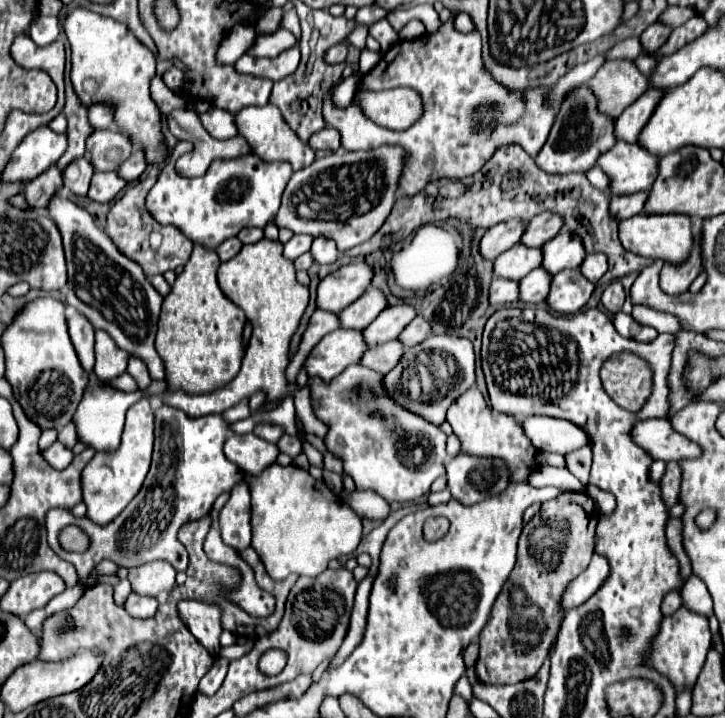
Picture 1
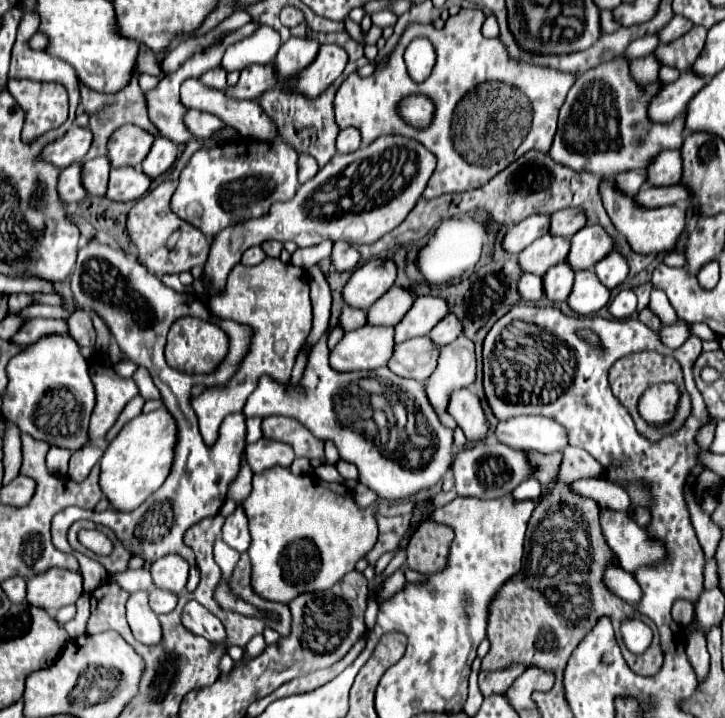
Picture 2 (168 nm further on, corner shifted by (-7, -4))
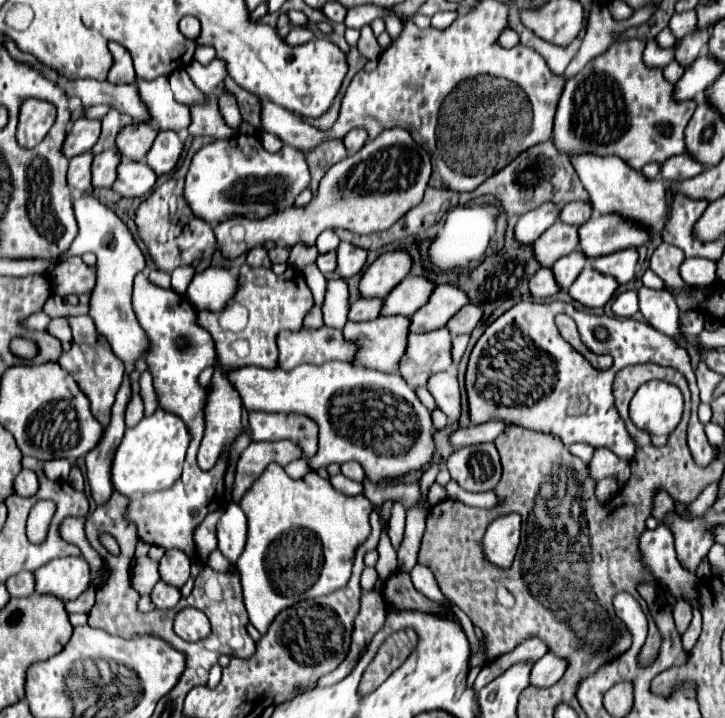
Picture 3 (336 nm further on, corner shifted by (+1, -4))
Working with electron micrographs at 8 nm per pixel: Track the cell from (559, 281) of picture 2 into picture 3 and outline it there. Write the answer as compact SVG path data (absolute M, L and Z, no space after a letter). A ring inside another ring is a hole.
M574 251L566 257L560 257L554 265L552 265L552 271L556 275L556 281L558 285L568 291L568 287L576 281L576 277L580 275L580 271L584 269L588 257L582 253L582 251Z

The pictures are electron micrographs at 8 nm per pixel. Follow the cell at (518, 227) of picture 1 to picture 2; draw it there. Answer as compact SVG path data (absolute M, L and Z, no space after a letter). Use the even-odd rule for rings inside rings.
M530 215L524 221L510 227L502 239L502 249L510 255L518 255L524 251L532 241L544 237L550 229L550 217L548 215Z

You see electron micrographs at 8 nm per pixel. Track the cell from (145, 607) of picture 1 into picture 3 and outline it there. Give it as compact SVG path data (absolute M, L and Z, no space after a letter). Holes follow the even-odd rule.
M158 581L154 585L154 591L152 591L152 603L158 607L158 609L172 609L178 601L180 601L180 589L178 587L172 587L164 581Z

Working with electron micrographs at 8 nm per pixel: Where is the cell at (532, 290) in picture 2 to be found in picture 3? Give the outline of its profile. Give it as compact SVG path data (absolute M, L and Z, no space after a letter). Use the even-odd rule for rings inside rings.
M542 267L532 279L530 279L530 293L534 297L552 297L560 291L554 275L552 275L552 269L550 267Z

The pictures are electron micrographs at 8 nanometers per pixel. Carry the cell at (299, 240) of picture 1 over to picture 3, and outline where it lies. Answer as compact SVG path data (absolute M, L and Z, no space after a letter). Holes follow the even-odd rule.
M330 231L330 235L328 235L328 233L322 233L322 235L316 239L316 247L318 247L320 253L334 251L334 249L338 247L338 243L340 243L340 237L338 237L334 231Z

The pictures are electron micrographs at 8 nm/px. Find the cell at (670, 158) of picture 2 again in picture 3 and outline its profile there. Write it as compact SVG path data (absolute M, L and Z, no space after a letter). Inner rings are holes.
M674 155L672 159L662 163L662 179L666 181L684 181L700 175L706 167L702 163L696 163L690 155Z

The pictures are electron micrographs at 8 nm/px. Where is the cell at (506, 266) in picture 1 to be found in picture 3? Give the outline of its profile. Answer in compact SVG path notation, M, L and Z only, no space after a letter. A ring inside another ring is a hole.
M556 221L534 241L534 255L542 267L552 267L560 257L578 249L578 227Z

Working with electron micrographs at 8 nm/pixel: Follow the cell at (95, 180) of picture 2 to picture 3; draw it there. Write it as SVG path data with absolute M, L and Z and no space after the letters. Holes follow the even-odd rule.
M116 149L98 153L92 163L92 185L112 187L112 183L116 181L116 167L120 165L120 161L122 161L122 155Z

